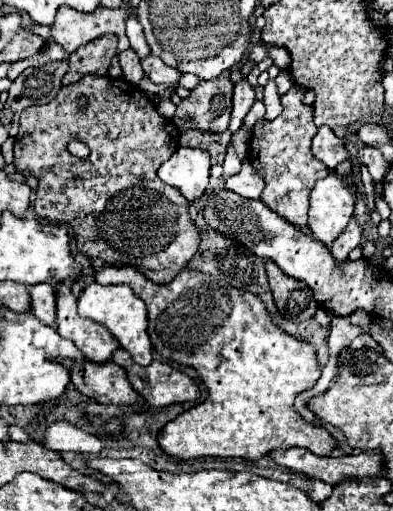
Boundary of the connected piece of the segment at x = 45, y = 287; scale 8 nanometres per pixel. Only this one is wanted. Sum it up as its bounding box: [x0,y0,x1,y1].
[29,284,53,324]

